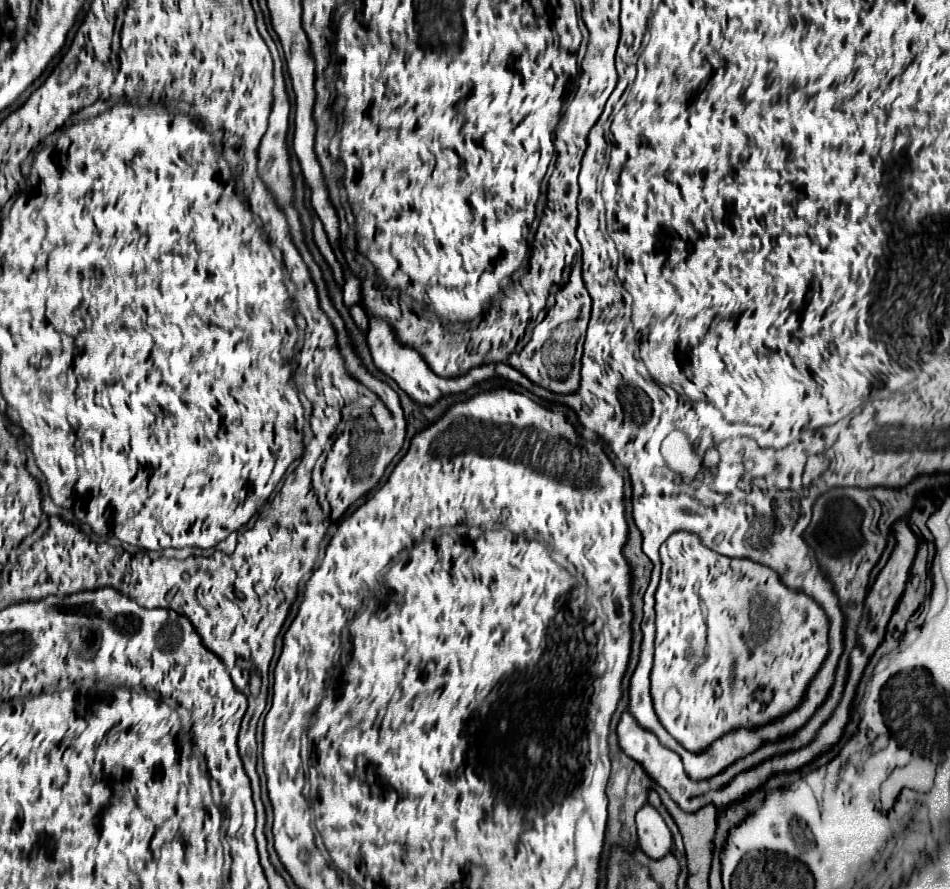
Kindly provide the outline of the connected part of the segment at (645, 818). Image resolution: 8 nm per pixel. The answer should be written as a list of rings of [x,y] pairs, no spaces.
[[[644,804],[636,812],[636,828],[640,848],[650,858],[662,858],[666,852],[672,852],[672,834],[654,806]]]

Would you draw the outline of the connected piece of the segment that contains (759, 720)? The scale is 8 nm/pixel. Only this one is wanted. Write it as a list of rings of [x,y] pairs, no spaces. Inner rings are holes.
[[[676,532],[672,534],[660,548],[660,560],[662,560],[662,578],[660,578],[660,584],[658,584],[658,590],[656,590],[656,654],[654,654],[654,668],[652,668],[652,700],[654,700],[654,710],[656,710],[656,716],[658,720],[662,722],[662,726],[688,750],[692,752],[700,752],[704,750],[712,740],[716,740],[718,736],[722,736],[724,732],[732,730],[728,726],[760,726],[760,724],[766,724],[770,720],[774,720],[776,716],[782,716],[786,712],[790,712],[802,698],[804,690],[808,688],[808,682],[810,678],[816,674],[816,670],[820,668],[822,660],[826,658],[828,654],[828,620],[826,620],[826,614],[822,612],[822,608],[810,598],[810,596],[804,596],[800,592],[794,592],[794,590],[788,590],[778,574],[762,564],[756,564],[752,560],[746,560],[746,558],[726,558],[706,546],[700,544],[698,536],[690,536],[690,532]],[[696,584],[710,584],[710,594],[708,596],[714,596],[714,604],[716,604],[716,612],[726,612],[726,604],[738,604],[738,608],[746,608],[746,612],[754,612],[754,608],[762,608],[762,604],[766,604],[766,608],[774,608],[774,612],[778,612],[778,624],[774,624],[774,632],[770,632],[770,640],[762,640],[762,644],[754,644],[754,640],[750,640],[750,616],[734,616],[732,622],[734,624],[734,644],[730,644],[730,632],[726,632],[726,650],[716,650],[714,652],[714,664],[706,664],[706,658],[708,658],[708,652],[706,652],[706,644],[708,644],[708,622],[706,622],[706,614],[704,614],[704,608],[702,608],[702,594],[698,594],[698,588]]]

